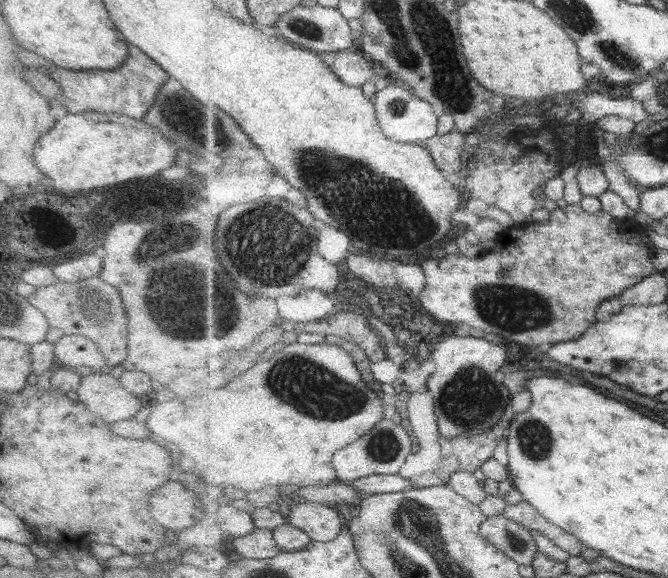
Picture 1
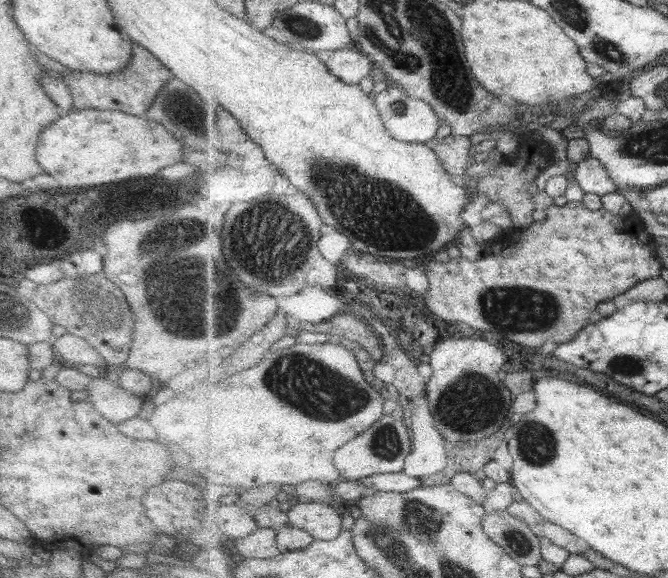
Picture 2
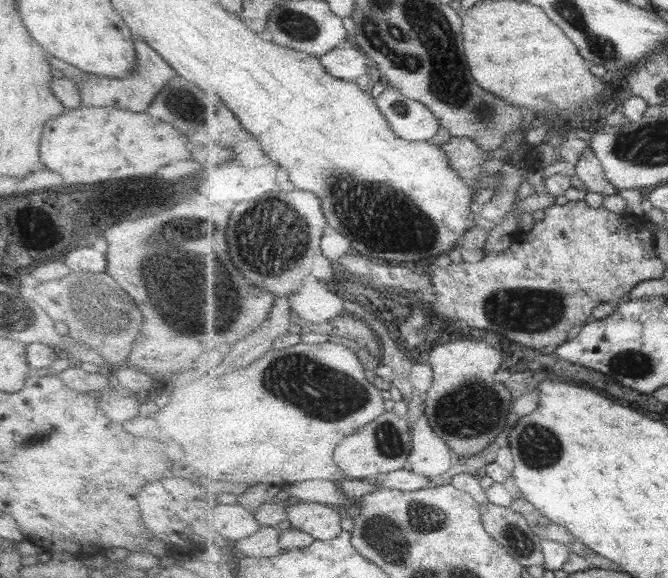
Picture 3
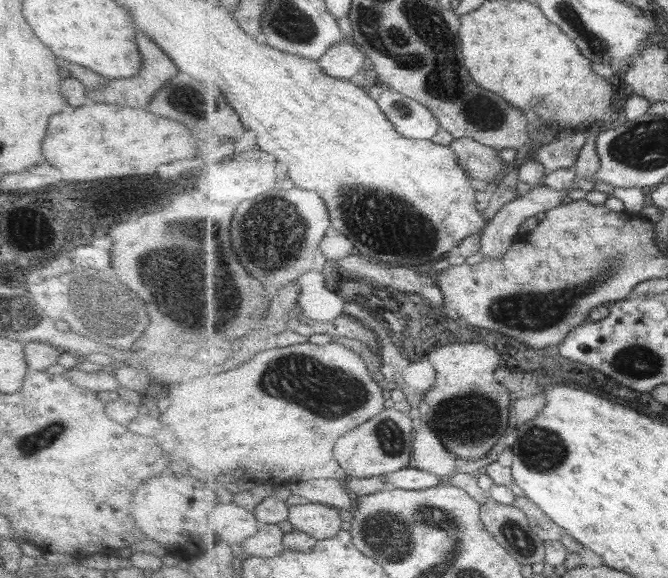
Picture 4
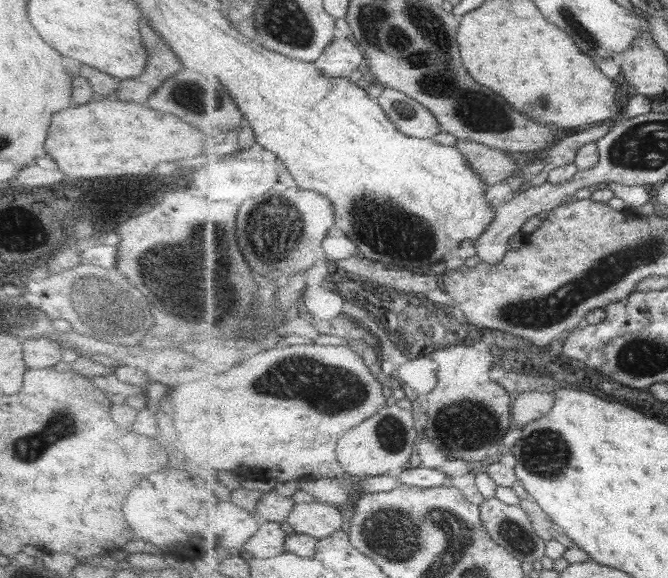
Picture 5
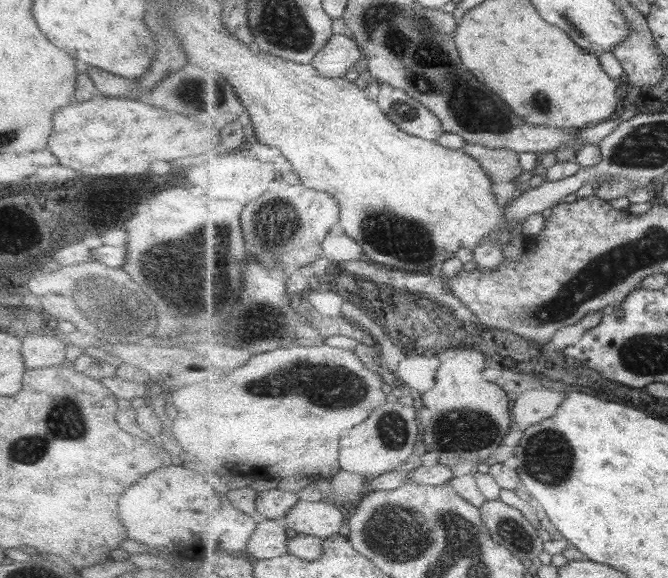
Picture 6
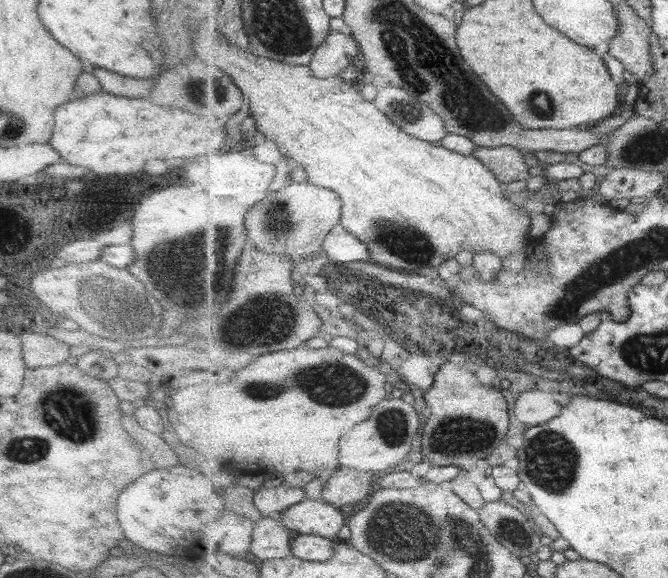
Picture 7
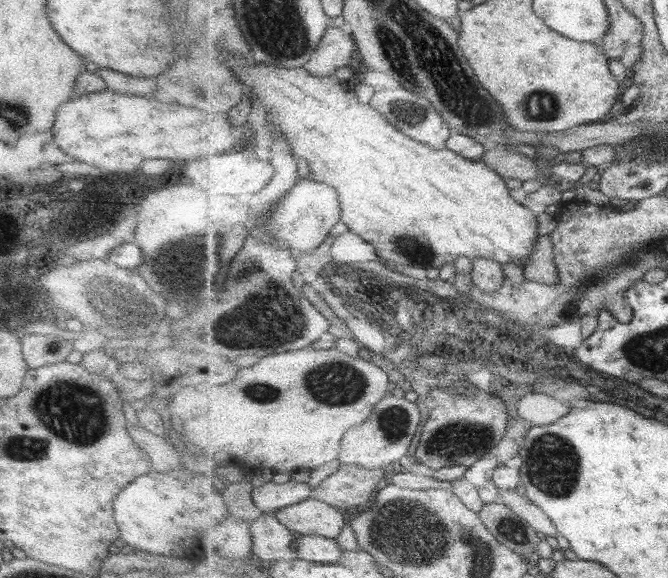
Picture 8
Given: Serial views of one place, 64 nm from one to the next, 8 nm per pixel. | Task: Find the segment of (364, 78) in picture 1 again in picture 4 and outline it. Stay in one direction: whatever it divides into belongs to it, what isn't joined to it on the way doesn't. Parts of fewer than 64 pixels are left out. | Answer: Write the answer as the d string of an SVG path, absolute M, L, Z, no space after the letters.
M350 38L333 45L318 61L329 76L349 81L364 72L368 56Z

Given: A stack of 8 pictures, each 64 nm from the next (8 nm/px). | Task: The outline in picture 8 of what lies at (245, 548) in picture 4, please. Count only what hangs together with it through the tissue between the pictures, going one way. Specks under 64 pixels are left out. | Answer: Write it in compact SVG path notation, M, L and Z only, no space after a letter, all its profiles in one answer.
M262 514L251 522L252 552L258 560L268 562L300 559L292 530L281 524L275 514Z

